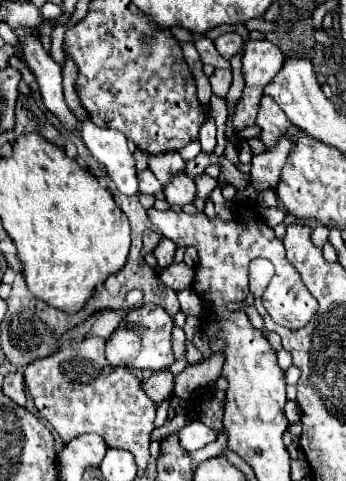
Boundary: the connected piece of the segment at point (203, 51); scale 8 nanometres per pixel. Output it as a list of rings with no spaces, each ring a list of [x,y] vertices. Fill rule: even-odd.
[[[199,38],[199,40],[195,42],[195,48],[197,48],[203,64],[211,64],[211,66],[215,66],[215,68],[229,68],[229,62],[227,62],[223,56],[219,56],[219,52],[215,50],[215,46],[213,46],[211,40]]]

